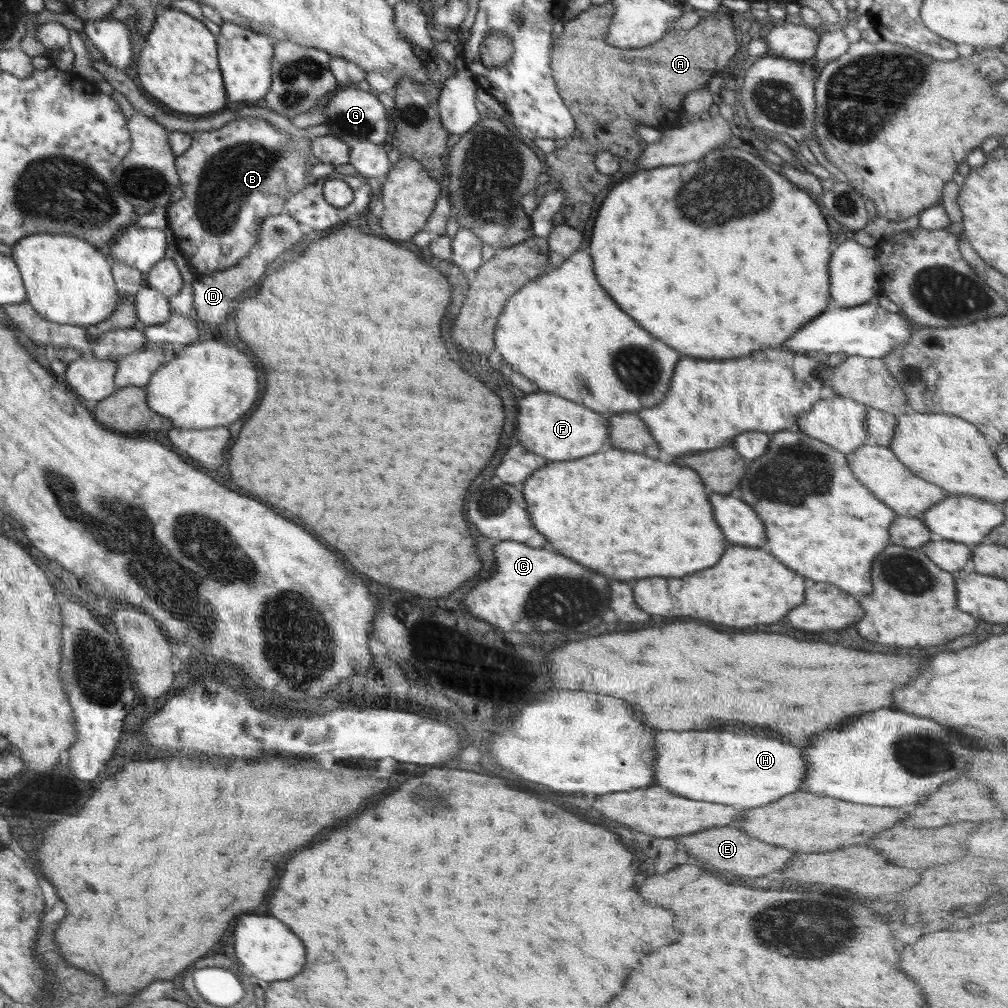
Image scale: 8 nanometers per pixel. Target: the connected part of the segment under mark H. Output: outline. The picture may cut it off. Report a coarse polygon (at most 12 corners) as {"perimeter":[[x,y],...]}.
{"perimeter":[[744,730],[652,734],[652,785],[742,810],[800,790],[803,749]]}

